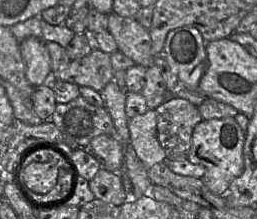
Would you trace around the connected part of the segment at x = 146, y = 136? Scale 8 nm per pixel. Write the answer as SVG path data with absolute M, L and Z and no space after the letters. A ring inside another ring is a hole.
M155 109L129 119L128 128L135 152L147 169L166 161L166 153L158 139Z

